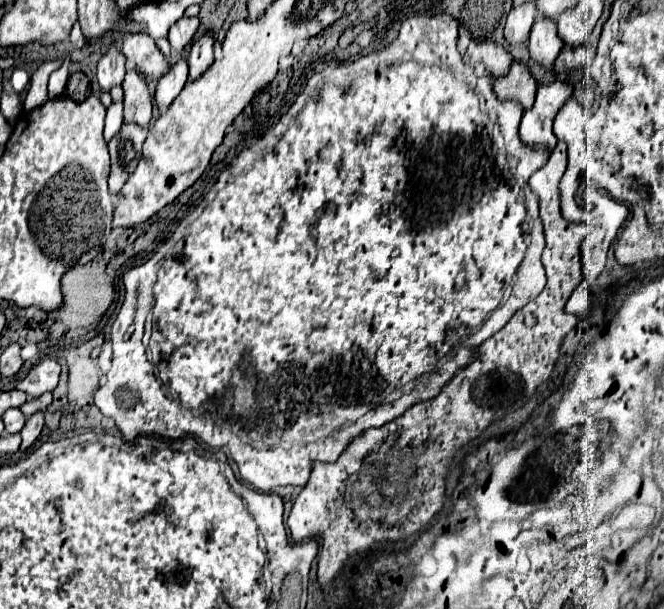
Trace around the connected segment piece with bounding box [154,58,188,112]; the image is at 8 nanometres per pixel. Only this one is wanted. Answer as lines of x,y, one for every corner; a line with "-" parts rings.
180,58
158,80
158,88
156,88
154,98
156,98
158,106
160,106
160,112
164,112
172,104
172,100
180,94
180,90
186,84
186,78
188,78
188,62
186,62
186,58

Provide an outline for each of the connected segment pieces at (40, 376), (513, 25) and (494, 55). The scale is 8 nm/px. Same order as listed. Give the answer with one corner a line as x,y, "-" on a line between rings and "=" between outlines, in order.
42,358
36,366
32,366
28,376
16,384
16,388
36,398
44,392
52,392
58,384
58,378
60,378
60,364
54,358
=
522,4
518,8
512,8
508,12
508,20
506,20
506,28
504,28
504,36
508,44
524,44
528,40
530,28
536,20
534,14
534,4
=
484,40
480,44
480,52
476,54
476,62
484,64
492,76
502,76
508,72
510,64
512,64
512,56
504,46
500,46
492,40

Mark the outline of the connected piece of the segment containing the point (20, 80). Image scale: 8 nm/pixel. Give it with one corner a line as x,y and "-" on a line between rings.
16,68
16,70
14,70
14,74
12,74
12,78
10,78
14,92
18,92
18,94
20,94
20,92
26,88
28,80
30,80
30,74
28,74
26,70
22,70
22,68

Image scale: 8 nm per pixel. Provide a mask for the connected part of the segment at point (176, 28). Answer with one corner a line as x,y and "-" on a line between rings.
180,18
176,24
170,26
170,32
168,32
168,40
170,40
170,46
174,52
182,52
184,46
194,38
196,30
198,30
198,24
200,20
198,18

